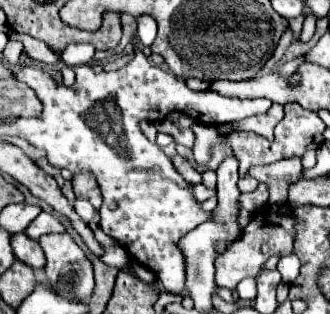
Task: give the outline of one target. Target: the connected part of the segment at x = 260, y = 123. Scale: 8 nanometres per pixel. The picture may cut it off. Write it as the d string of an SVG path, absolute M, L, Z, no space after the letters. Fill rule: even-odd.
M273 104L271 110L267 110L265 114L259 116L251 116L247 120L237 120L233 122L233 130L253 130L265 138L273 138L273 128L277 126L277 122L283 118L283 106L281 104Z

